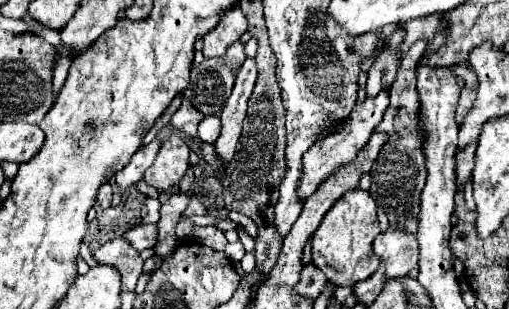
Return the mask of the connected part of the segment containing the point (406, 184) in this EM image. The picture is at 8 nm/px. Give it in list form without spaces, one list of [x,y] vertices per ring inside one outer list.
[[[417,41],[401,63],[397,77],[389,89],[391,103],[383,115],[383,121],[375,127],[375,131],[389,135],[387,143],[381,147],[381,153],[371,169],[371,197],[389,217],[391,225],[397,229],[405,229],[415,233],[417,231],[417,209],[419,209],[419,195],[425,185],[425,155],[421,153],[421,133],[417,133],[417,89],[415,89],[415,67],[425,51],[427,43]]]

